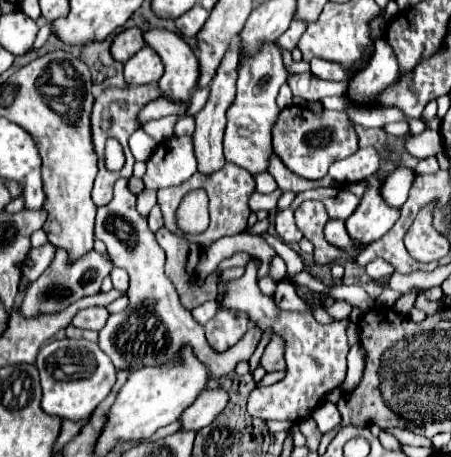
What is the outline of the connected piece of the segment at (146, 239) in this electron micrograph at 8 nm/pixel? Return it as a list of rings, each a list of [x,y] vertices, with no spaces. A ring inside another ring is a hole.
[[[118,179],[114,185],[114,199],[108,205],[98,207],[96,237],[104,241],[112,263],[126,269],[130,275],[130,287],[126,291],[128,307],[122,313],[110,315],[98,339],[100,349],[112,359],[116,371],[136,371],[146,365],[162,365],[184,347],[192,347],[194,355],[206,365],[208,377],[220,379],[234,371],[240,361],[252,357],[256,351],[256,347],[252,347],[252,335],[244,335],[236,347],[230,347],[224,353],[216,353],[208,345],[202,325],[198,325],[192,313],[184,309],[176,287],[172,287],[172,281],[164,275],[164,249],[158,245],[148,221],[136,211],[136,195],[130,193],[126,179]]]

